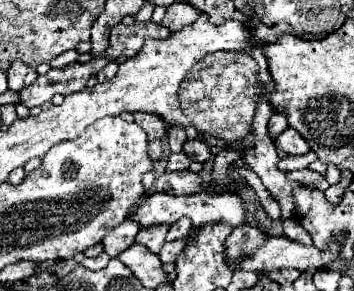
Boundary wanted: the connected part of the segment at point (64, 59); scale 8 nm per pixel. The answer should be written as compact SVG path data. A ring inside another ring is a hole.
M68 50L68 52L60 54L60 56L56 56L56 58L50 62L50 66L54 66L54 68L58 68L58 66L68 66L68 64L76 62L78 56L80 56L78 50Z

